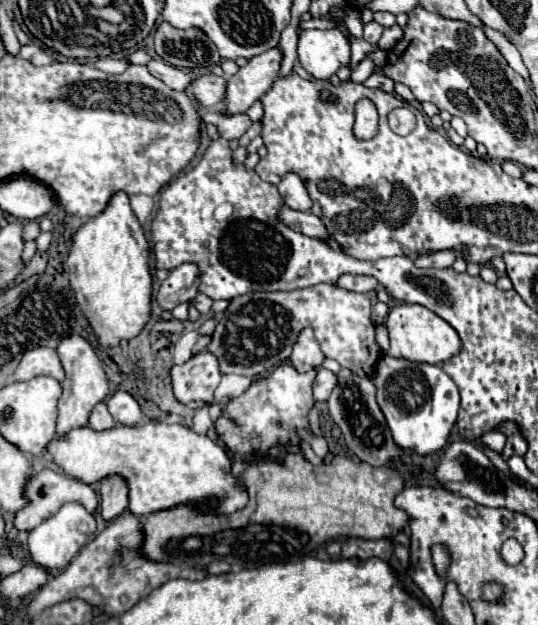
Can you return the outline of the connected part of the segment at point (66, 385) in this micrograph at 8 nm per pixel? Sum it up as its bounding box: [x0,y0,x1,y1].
[56,335,110,435]

